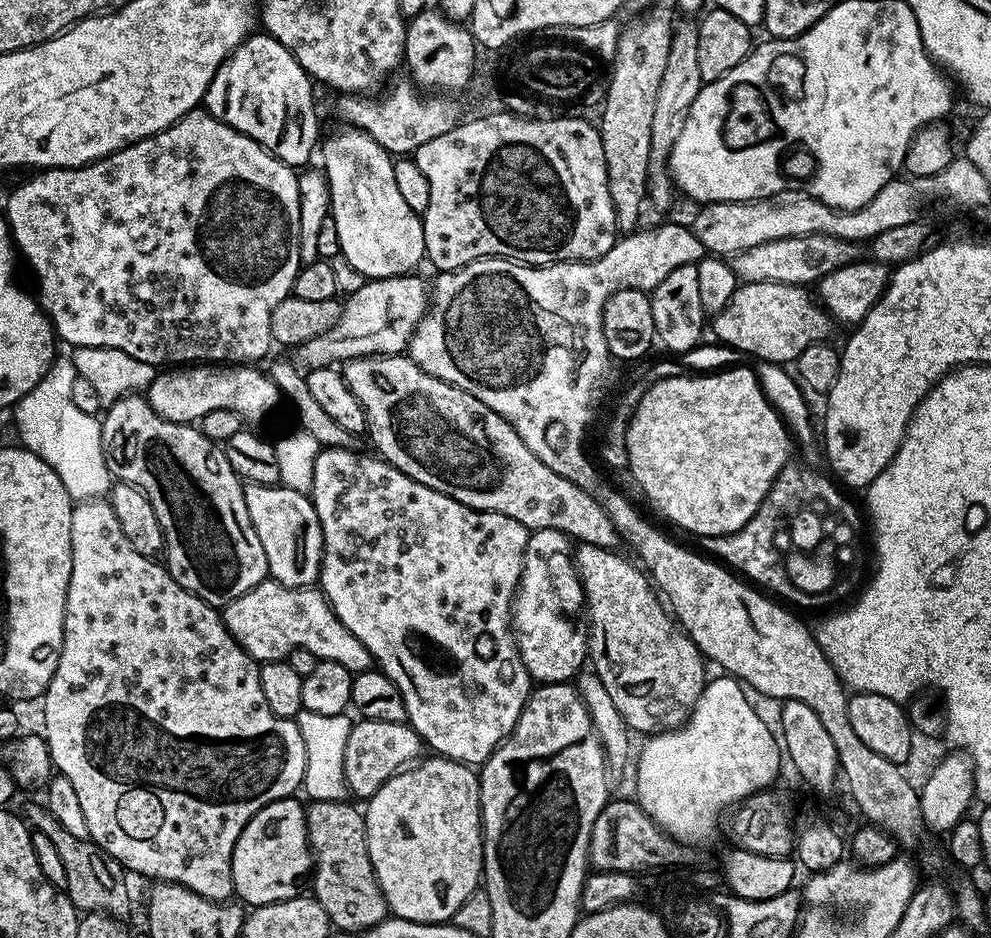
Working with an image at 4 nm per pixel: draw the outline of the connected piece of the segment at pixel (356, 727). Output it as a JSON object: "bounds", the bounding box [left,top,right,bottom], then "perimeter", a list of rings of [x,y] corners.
{"bounds":[344,719,422,798],"perimeter":[[[357,719],[350,730],[350,738],[346,738],[344,777],[349,793],[353,797],[370,798],[391,776],[409,767],[421,755],[420,748],[422,749],[421,738],[407,722],[399,724]]]}

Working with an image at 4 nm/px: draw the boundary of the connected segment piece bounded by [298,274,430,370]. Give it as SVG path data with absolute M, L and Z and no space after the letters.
M409 274L407 276L391 276L381 280L365 279L364 285L343 303L338 322L326 330L326 334L318 334L318 338L310 338L310 342L299 345L299 363L305 369L327 368L329 366L340 366L350 360L360 360L363 356L398 356L407 349L412 340L416 328L422 322L422 318L428 313L430 303L430 288L420 274Z

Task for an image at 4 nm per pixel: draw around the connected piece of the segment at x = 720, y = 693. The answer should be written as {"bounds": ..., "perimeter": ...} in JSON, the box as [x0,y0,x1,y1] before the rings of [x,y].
{"bounds":[634,674,781,845],"perimeter":[[[720,674],[717,680],[709,679],[687,722],[671,732],[649,735],[636,760],[634,796],[640,809],[662,831],[683,845],[707,845],[707,840],[716,832],[720,815],[722,820],[733,806],[747,800],[749,796],[755,796],[757,792],[771,789],[780,772],[781,745],[774,732],[772,737],[767,722],[756,713],[756,708],[748,701],[747,695],[749,693],[742,687],[741,681],[727,674]]]}

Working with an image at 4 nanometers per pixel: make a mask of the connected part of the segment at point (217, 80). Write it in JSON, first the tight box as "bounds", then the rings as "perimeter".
{"bounds":[202,34,321,166],"perimeter":[[[257,34],[249,35],[247,40],[243,40],[238,47],[231,52],[231,54],[225,58],[222,62],[222,66],[214,74],[214,78],[210,82],[210,86],[206,90],[202,104],[203,107],[208,111],[211,116],[218,118],[224,124],[229,124],[234,130],[238,130],[242,134],[246,134],[254,142],[258,142],[263,146],[264,149],[271,154],[271,156],[276,156],[282,161],[283,164],[289,166],[297,166],[296,164],[304,164],[312,156],[312,151],[317,151],[318,141],[321,139],[320,136],[320,124],[316,121],[316,100],[312,97],[312,87],[314,87],[314,81],[308,73],[302,70],[302,66],[294,58],[294,54],[290,54],[290,50],[286,50],[286,46],[282,46],[282,42],[278,42],[273,36],[267,34]]]}

